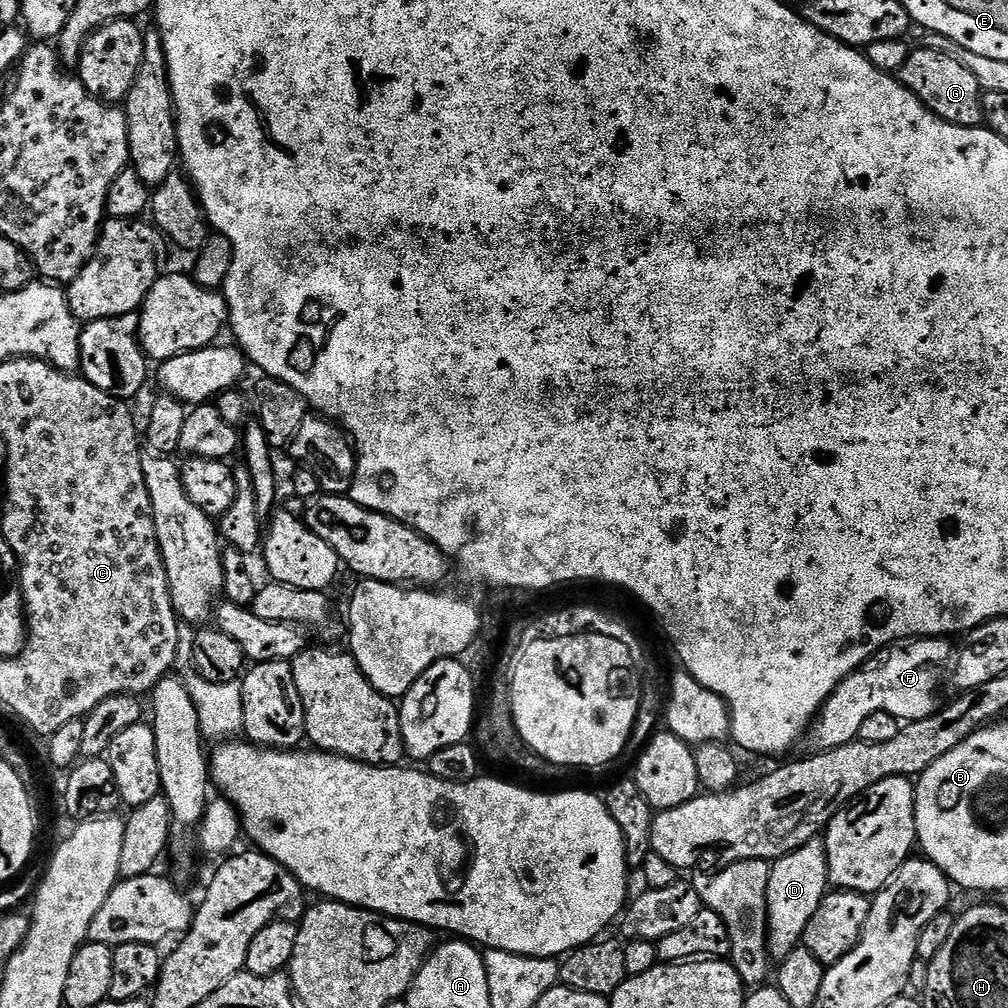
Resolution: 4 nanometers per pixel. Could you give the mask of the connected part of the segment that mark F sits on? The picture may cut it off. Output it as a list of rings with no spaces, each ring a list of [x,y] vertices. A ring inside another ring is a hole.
[[[916,638],[903,646],[893,647],[883,657],[885,660],[881,664],[873,663],[861,668],[859,672],[850,673],[820,709],[814,721],[810,736],[816,739],[815,747],[827,750],[851,744],[859,737],[862,722],[866,722],[870,714],[885,712],[897,716],[902,722],[934,715],[942,704],[939,668],[948,659],[949,663],[954,656],[954,648],[952,652],[948,644],[951,643],[944,638]]]

